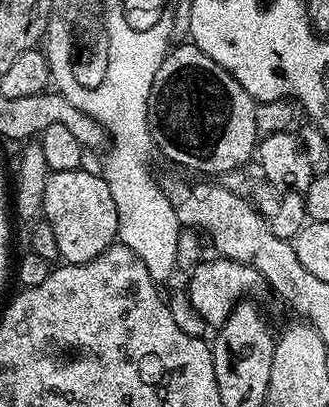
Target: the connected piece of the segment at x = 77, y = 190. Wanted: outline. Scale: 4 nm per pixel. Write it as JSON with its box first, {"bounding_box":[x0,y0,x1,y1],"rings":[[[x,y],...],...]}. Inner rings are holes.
{"bounding_box":[43,169,118,263],"rings":[[[77,169],[53,171],[46,181],[43,218],[54,229],[54,241],[58,241],[59,258],[64,263],[85,263],[98,257],[118,236],[118,209],[114,209],[114,197],[103,174]]]}

